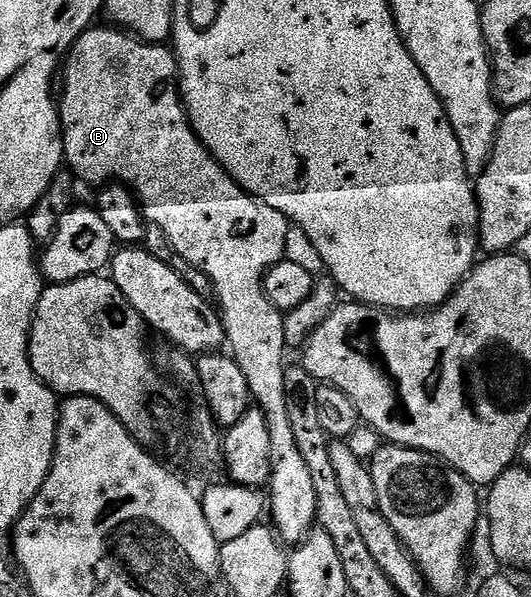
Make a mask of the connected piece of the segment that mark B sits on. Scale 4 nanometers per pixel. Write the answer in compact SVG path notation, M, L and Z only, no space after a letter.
M109 28L110 30L98 29L88 29L79 36L74 41L74 47L69 50L68 57L64 62L66 91L63 92L62 98L60 94L60 117L62 119L62 148L65 161L68 163L68 166L71 166L69 169L79 179L82 177L86 182L106 184L111 180L117 180L119 183L129 184L136 195L137 201L140 203L140 209L147 223L159 225L167 234L167 240L175 246L176 252L184 256L185 260L198 266L211 278L211 283L214 286L213 297L216 299L216 306L222 315L222 323L226 329L225 345L236 360L236 364L240 364L240 372L244 372L244 377L248 379L250 397L256 403L257 409L264 412L264 416L268 420L268 436L272 436L272 472L270 473L270 481L268 483L268 514L269 517L274 517L274 522L272 521L273 529L283 543L297 544L303 542L310 535L311 530L315 529L318 521L316 489L313 487L312 475L308 470L308 465L306 465L304 457L302 457L299 448L297 448L291 421L288 420L287 401L285 399L285 372L288 367L288 360L286 360L285 354L288 353L288 347L286 345L286 337L284 336L284 314L283 311L274 307L272 300L268 300L268 296L262 287L262 282L266 279L267 272L286 257L288 232L292 223L280 211L272 208L268 202L264 202L260 198L254 198L251 194L246 193L241 186L237 186L232 180L230 173L211 156L208 148L198 139L193 126L190 125L187 119L186 107L182 105L182 95L179 87L176 85L178 59L173 49L166 44L143 42L141 38L135 38L118 28Z

